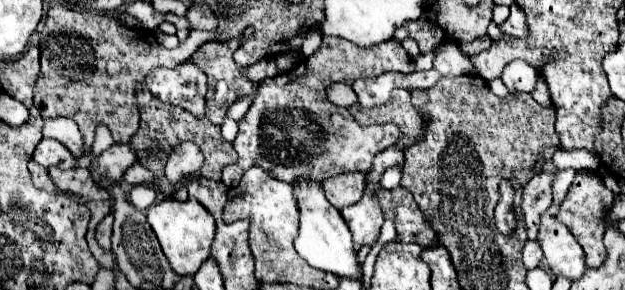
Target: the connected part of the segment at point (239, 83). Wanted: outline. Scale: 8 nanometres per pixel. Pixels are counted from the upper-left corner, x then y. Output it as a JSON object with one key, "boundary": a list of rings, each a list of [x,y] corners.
{"boundary":[[[231,39],[231,41],[227,41],[227,43],[207,41],[207,43],[203,43],[203,45],[195,51],[195,55],[191,55],[191,59],[189,59],[193,65],[199,65],[199,69],[203,69],[203,73],[205,73],[207,79],[209,79],[209,91],[207,91],[205,96],[205,117],[207,117],[209,121],[213,121],[215,125],[223,125],[225,113],[227,113],[227,109],[229,109],[230,105],[253,93],[253,83],[251,83],[249,79],[245,79],[245,77],[239,75],[243,67],[233,61],[233,53],[235,53],[235,49],[239,47],[237,41],[238,39]]]}

